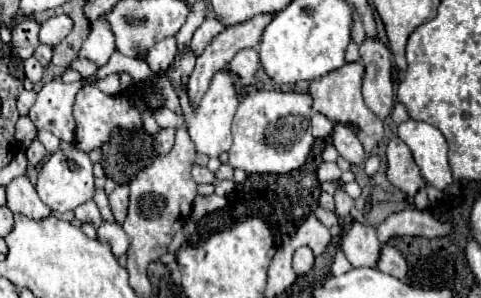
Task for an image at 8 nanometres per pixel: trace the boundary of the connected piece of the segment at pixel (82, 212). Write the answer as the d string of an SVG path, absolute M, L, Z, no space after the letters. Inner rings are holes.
M93 200L77 206L77 208L75 208L75 218L77 218L79 222L87 222L87 224L91 224L91 226L95 226L95 228L99 228L99 224L103 222L101 212L99 212L99 208L95 206Z

